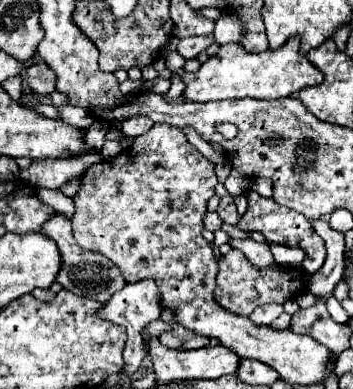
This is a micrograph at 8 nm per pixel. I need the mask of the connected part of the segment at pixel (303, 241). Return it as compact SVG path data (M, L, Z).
M255 191L247 193L247 203L249 203L247 211L245 211L245 215L239 217L239 223L235 227L243 229L243 231L259 231L259 233L263 233L267 237L269 243L303 249L305 251L305 259L301 263L303 269L307 273L315 273L315 271L321 269L321 265L325 261L325 243L323 243L323 239L319 239L313 225L307 219L303 219L303 215L299 215L295 209L291 211L287 207L281 207L279 203L275 203L275 199L261 197Z

